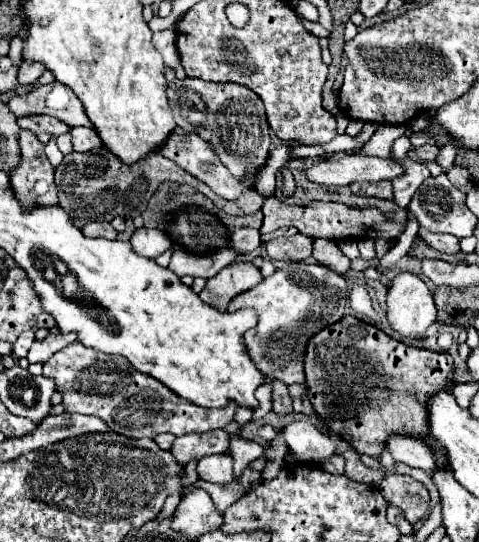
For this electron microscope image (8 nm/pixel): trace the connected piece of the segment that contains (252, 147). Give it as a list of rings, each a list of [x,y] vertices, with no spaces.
[[[186,77],[174,85],[168,85],[166,93],[178,127],[208,141],[212,151],[220,157],[222,165],[236,179],[254,175],[266,163],[270,149],[270,127],[262,99],[256,97],[254,91],[234,83],[218,85]]]

